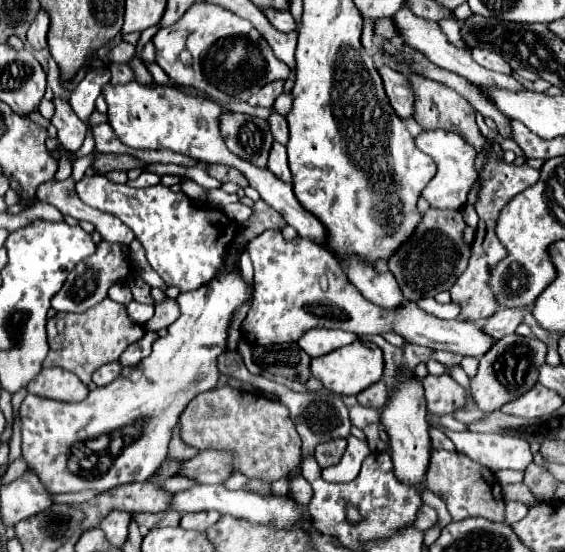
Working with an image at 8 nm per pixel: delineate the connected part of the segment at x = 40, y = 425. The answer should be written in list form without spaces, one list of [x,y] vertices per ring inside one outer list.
[[[225,267],[207,285],[189,293],[181,293],[177,297],[177,303],[181,307],[181,317],[173,325],[169,325],[165,337],[159,337],[153,343],[153,353],[149,357],[145,357],[139,365],[123,367],[121,375],[113,383],[91,389],[85,401],[61,403],[27,393],[19,409],[23,459],[29,463],[29,467],[37,471],[47,491],[75,493],[85,489],[97,489],[103,493],[119,485],[147,481],[167,457],[167,445],[171,441],[173,427],[177,425],[183,409],[189,405],[191,399],[195,399],[195,395],[217,387],[219,379],[217,357],[229,349],[227,339],[235,311],[243,303],[251,301],[251,297],[253,289],[243,279],[239,267],[233,269]]]

